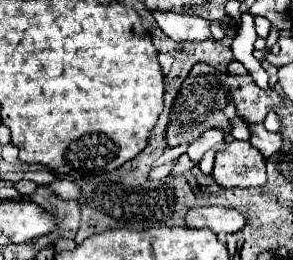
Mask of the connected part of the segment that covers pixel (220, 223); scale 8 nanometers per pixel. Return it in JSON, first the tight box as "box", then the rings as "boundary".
{"box":[186,207,246,235],"boundary":[[[196,207],[186,215],[186,223],[194,229],[208,227],[218,235],[240,231],[246,225],[246,217],[230,207]]]}

